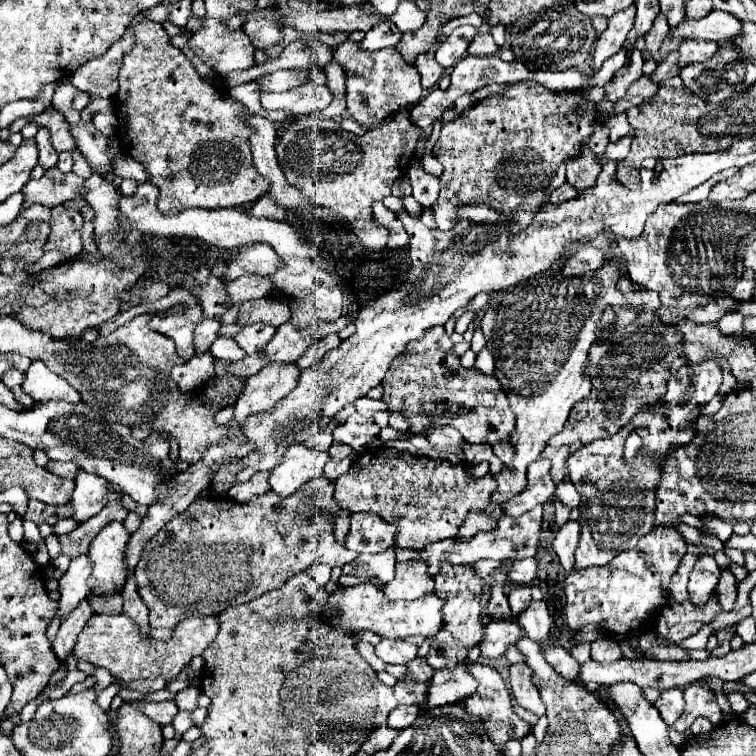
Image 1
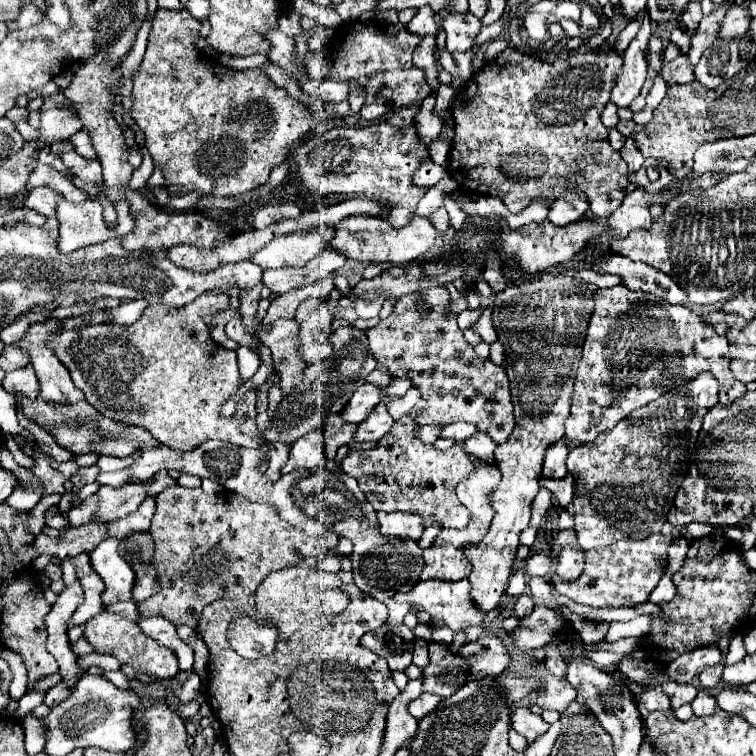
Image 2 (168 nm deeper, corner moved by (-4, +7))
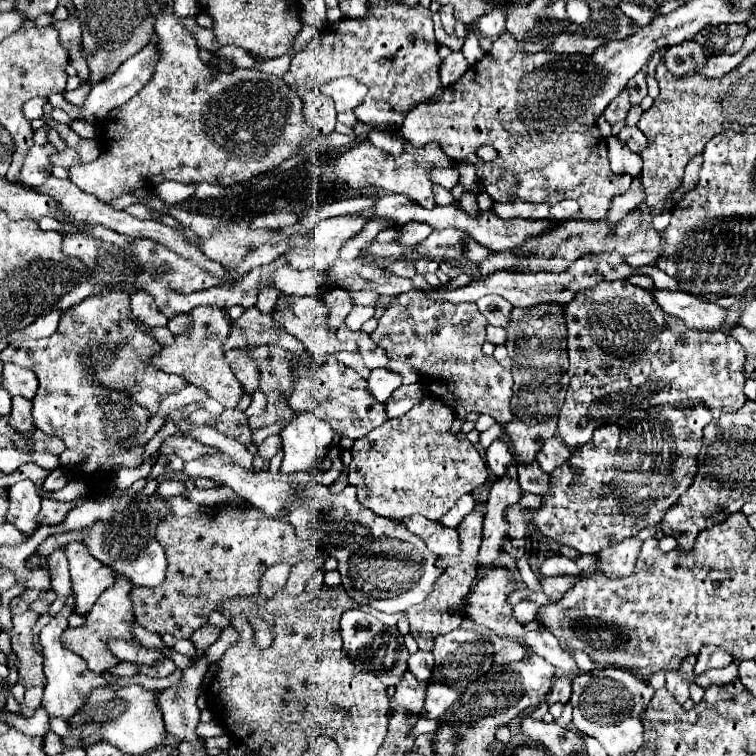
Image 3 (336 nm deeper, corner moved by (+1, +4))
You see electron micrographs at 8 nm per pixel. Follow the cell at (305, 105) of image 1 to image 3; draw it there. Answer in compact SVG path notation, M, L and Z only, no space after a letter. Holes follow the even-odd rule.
M339 78L336 80L336 82L332 82L332 84L325 84L324 86L321 86L320 92L324 94L324 96L328 96L328 98L332 98L332 102L334 102L334 110L336 110L336 123L337 123L337 114L340 112L350 112L350 110L354 110L362 100L364 100L364 96L366 96L366 86L364 84L360 84L360 82L356 80L350 80L347 78Z

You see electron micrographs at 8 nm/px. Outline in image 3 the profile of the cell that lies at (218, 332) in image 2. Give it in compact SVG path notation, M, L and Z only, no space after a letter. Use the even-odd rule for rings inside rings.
M256 306L246 308L246 312L234 322L230 336L224 342L224 350L242 348L246 344L276 344L290 352L302 352L304 344L288 334L282 326L274 324L270 314L260 312Z

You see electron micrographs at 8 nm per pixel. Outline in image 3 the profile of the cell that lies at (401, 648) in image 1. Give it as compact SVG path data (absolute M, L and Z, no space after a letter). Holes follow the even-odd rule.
M416 652L408 660L408 670L416 674L418 680L430 682L432 680L432 668L434 668L434 656L430 652Z

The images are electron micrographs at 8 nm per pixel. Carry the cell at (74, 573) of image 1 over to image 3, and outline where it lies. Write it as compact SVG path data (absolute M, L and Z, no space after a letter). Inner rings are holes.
M64 606L40 632L40 644L44 648L44 672L46 672L46 678L48 678L48 684L44 688L44 698L42 698L42 706L44 710L48 712L50 718L62 718L62 720L68 720L72 718L72 714L76 714L76 710L80 706L84 706L84 698L94 690L94 688L104 688L104 690L120 690L124 686L130 686L130 684L142 684L144 688L158 688L158 690L164 690L168 687L178 686L181 683L182 671L176 669L170 676L165 678L148 678L148 676L142 676L142 674L136 674L136 676L130 676L130 678L118 678L116 682L110 682L104 674L92 674L86 666L86 662L64 650L62 644L60 644L60 636L62 632L68 628L68 616L72 614L72 608L70 606Z

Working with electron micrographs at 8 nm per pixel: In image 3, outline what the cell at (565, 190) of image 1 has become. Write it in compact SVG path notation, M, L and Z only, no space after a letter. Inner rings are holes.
M562 200L562 202L554 204L552 210L550 210L550 214L552 214L554 220L572 220L574 212L576 212L576 208L574 208L572 200Z

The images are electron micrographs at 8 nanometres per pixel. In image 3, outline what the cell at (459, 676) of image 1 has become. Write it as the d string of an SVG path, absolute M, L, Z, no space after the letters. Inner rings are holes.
M492 636L492 646L496 650L494 654L494 660L498 664L508 664L508 662L518 662L518 660L524 660L528 656L528 650L516 642L516 640L510 640L510 638L500 638L500 636Z

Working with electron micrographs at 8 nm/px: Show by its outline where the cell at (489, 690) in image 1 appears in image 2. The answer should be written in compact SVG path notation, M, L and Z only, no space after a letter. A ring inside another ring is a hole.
M515 709L511 713L511 721L513 721L513 729L523 735L529 743L535 741L535 737L543 735L549 725L539 717L539 715L533 715L529 709Z

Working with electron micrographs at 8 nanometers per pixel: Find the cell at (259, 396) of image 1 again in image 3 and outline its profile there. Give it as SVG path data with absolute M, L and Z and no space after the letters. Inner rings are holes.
M338 288L338 290L330 292L324 298L324 302L332 310L330 312L330 318L328 318L328 326L330 328L338 328L344 322L344 318L348 316L348 312L352 310L352 306L354 306L354 300L350 296L350 288Z

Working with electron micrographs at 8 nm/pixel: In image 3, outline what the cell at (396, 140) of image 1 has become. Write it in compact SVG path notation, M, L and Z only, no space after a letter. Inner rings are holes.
M362 140L356 148L352 148L350 152L346 152L344 156L340 156L336 160L336 174L338 180L350 188L382 188L388 192L402 192L408 198L412 198L416 204L424 206L424 208L432 208L436 204L434 200L434 190L432 190L432 182L428 176L428 170L432 166L444 166L450 164L450 158L442 152L442 148L438 144L426 144L422 147L414 147L412 144L404 144L404 154L400 158L392 156L392 158L384 158L384 152L376 146L372 146L372 142Z

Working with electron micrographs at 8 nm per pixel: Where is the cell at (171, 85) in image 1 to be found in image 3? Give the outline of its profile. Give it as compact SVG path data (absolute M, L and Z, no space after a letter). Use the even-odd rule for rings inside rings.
M162 12L156 18L156 38L162 44L162 58L156 64L152 80L140 94L124 106L110 110L108 118L98 124L100 156L94 162L70 168L70 180L80 190L94 194L102 202L110 202L140 189L141 182L160 184L164 180L176 180L232 186L280 166L298 152L302 142L308 142L310 126L304 118L304 100L282 78L246 68L216 72L200 60L196 40L190 38L190 32L172 12Z

